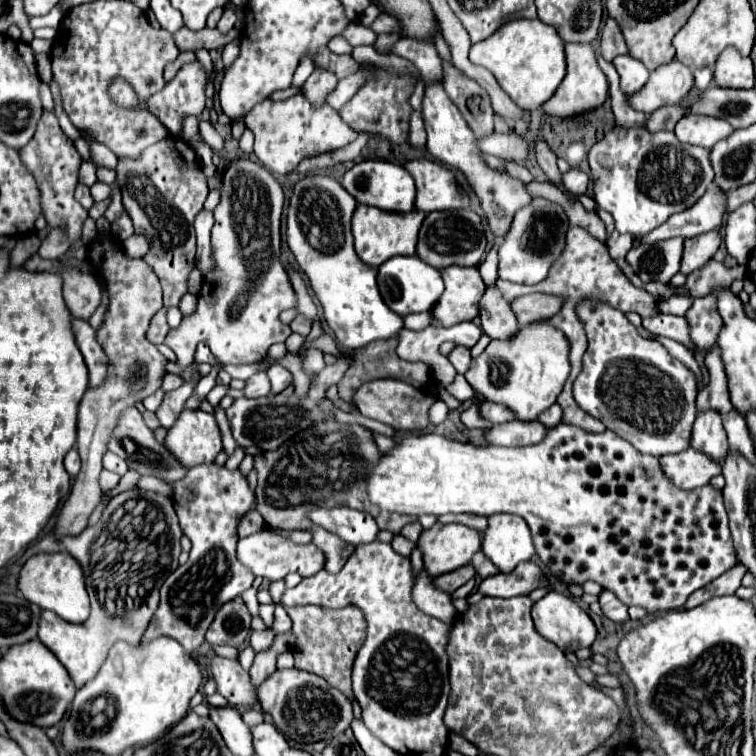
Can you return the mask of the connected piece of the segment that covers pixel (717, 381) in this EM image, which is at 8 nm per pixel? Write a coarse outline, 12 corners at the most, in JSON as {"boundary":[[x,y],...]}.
{"boundary":[[718,350],[706,354],[710,382],[698,392],[696,410],[728,414],[734,406]]}

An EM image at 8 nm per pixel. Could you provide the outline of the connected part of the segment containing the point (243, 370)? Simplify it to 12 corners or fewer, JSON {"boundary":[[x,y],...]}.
{"boundary":[[260,364],[224,366],[232,378],[246,380]]}

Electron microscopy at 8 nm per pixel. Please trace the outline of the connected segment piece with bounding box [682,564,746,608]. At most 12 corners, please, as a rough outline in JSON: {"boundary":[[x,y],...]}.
{"boundary":[[736,564],[726,574],[688,596],[682,608],[696,608],[714,598],[734,594],[746,568]]}

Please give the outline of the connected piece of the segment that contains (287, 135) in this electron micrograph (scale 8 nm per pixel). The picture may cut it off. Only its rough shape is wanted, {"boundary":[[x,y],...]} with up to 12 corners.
{"boundary":[[264,100],[246,114],[272,174],[356,140],[330,106]]}

